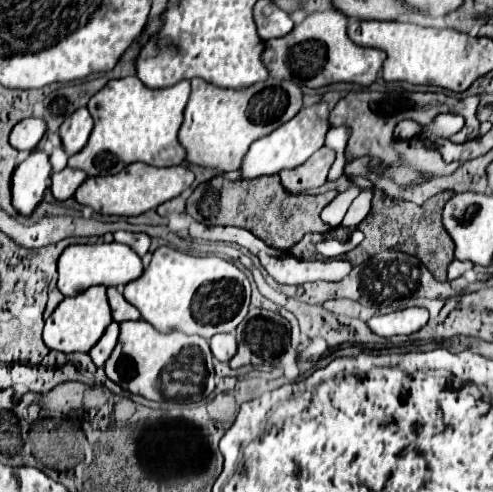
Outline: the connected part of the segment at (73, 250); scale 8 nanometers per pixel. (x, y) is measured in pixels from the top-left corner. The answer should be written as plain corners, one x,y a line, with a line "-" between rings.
103,242
103,244
71,244
59,256
59,280
57,288
63,296
77,296
89,286
125,286
137,280
143,272
141,258
127,246
119,242

